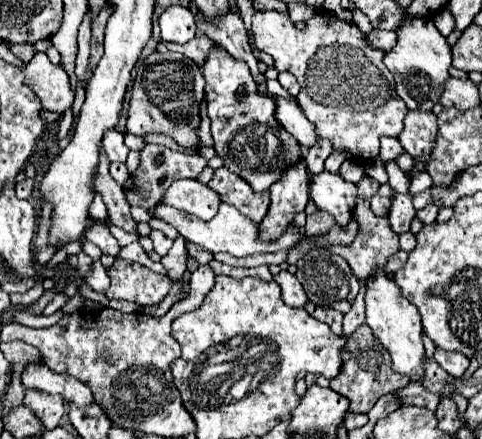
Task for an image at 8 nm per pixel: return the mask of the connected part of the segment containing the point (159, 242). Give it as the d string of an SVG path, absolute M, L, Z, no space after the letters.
M152 231L150 233L150 239L152 239L152 243L154 243L154 251L158 253L158 255L166 255L168 251L170 251L170 247L172 247L172 239L168 239L162 231Z

